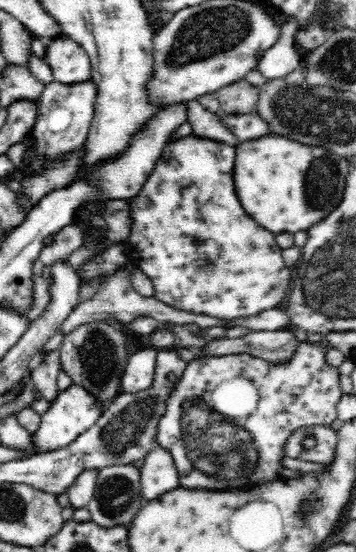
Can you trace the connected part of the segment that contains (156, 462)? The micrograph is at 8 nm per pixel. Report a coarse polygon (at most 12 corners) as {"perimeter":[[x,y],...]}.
{"perimeter":[[156,444],[140,468],[140,490],[155,500],[179,487],[171,452]]}

